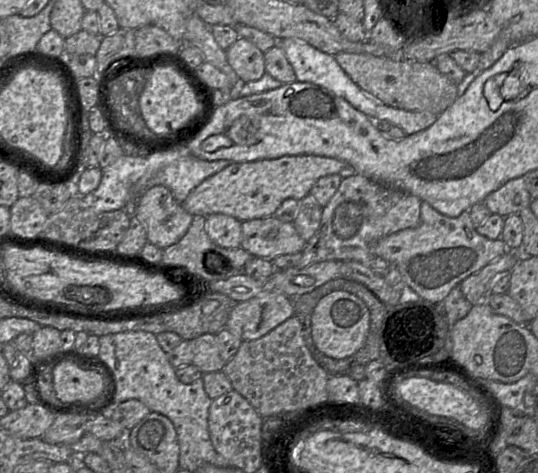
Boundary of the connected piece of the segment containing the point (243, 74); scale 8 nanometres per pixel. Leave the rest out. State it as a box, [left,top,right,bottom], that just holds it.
[226,37,266,82]

